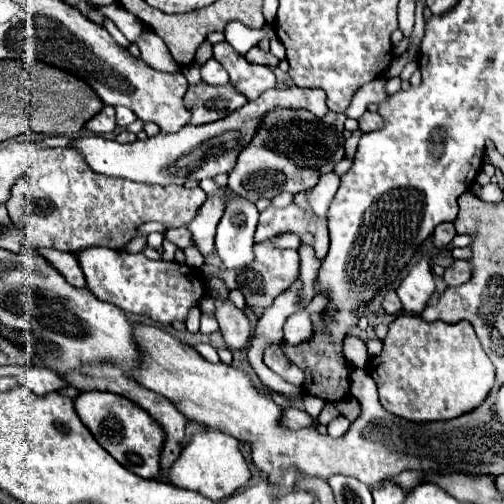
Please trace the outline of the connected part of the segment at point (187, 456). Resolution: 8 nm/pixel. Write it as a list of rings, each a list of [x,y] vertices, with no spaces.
[[[217,430],[195,434],[189,446],[181,450],[181,456],[173,462],[167,476],[167,482],[175,488],[199,492],[201,496],[207,496],[213,502],[229,498],[231,494],[235,494],[237,488],[245,486],[249,480],[251,472],[247,468],[245,458],[239,452],[239,442],[233,436],[227,436]]]

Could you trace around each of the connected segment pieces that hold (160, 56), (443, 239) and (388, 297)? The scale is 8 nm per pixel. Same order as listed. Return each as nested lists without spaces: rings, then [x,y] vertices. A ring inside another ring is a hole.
[[[143,30],[137,46],[141,50],[141,60],[147,62],[151,68],[161,70],[161,72],[171,72],[171,74],[181,72],[181,66],[173,60],[171,52],[167,50],[163,40],[155,32]]]
[[[443,222],[443,224],[439,224],[437,228],[435,228],[435,232],[433,232],[433,242],[435,242],[435,246],[437,248],[445,248],[453,238],[455,238],[455,226],[453,226],[453,222]]]
[[[391,288],[385,290],[383,308],[385,308],[387,314],[399,314],[399,312],[403,312],[403,308],[401,308],[401,300],[399,300],[399,296],[395,294],[395,290],[391,290]]]

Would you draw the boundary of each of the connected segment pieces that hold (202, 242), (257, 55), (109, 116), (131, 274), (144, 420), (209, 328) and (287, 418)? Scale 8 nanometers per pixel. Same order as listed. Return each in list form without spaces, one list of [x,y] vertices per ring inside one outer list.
[[[225,186],[223,194],[215,194],[215,196],[207,196],[207,200],[201,204],[197,216],[191,220],[191,224],[187,226],[193,234],[193,242],[199,248],[201,254],[209,254],[213,252],[213,240],[215,240],[215,230],[217,224],[227,208],[227,202],[231,200],[231,196],[235,196],[235,192],[231,188]]]
[[[259,46],[251,48],[245,54],[245,58],[247,58],[247,62],[253,62],[253,64],[277,64],[279,62],[271,52],[263,52]]]
[[[105,106],[101,114],[93,116],[87,124],[87,130],[91,130],[93,134],[109,134],[117,130],[117,120],[115,120],[115,108],[113,106]]]
[[[85,248],[75,252],[75,256],[85,274],[87,288],[99,300],[111,302],[125,312],[149,316],[161,324],[185,320],[191,304],[197,304],[205,292],[201,272],[187,264],[149,260],[145,254],[129,254],[109,248]]]
[[[81,392],[75,400],[75,410],[81,422],[91,430],[95,440],[127,470],[141,478],[155,478],[159,474],[161,450],[165,442],[165,430],[135,402],[115,396],[113,392]]]
[[[202,313],[200,319],[200,329],[202,334],[211,334],[219,329],[217,320],[206,313]]]
[[[283,408],[283,414],[281,414],[281,424],[289,430],[299,430],[299,428],[305,428],[309,426],[313,420],[307,412],[299,410],[299,408]]]

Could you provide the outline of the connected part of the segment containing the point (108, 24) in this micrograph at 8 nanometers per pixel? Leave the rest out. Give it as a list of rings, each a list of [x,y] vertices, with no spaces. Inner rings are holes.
[[[106,18],[104,27],[118,44],[125,48],[129,46],[130,42],[126,39],[126,37],[122,34],[122,32],[120,32],[120,30],[110,19]]]

